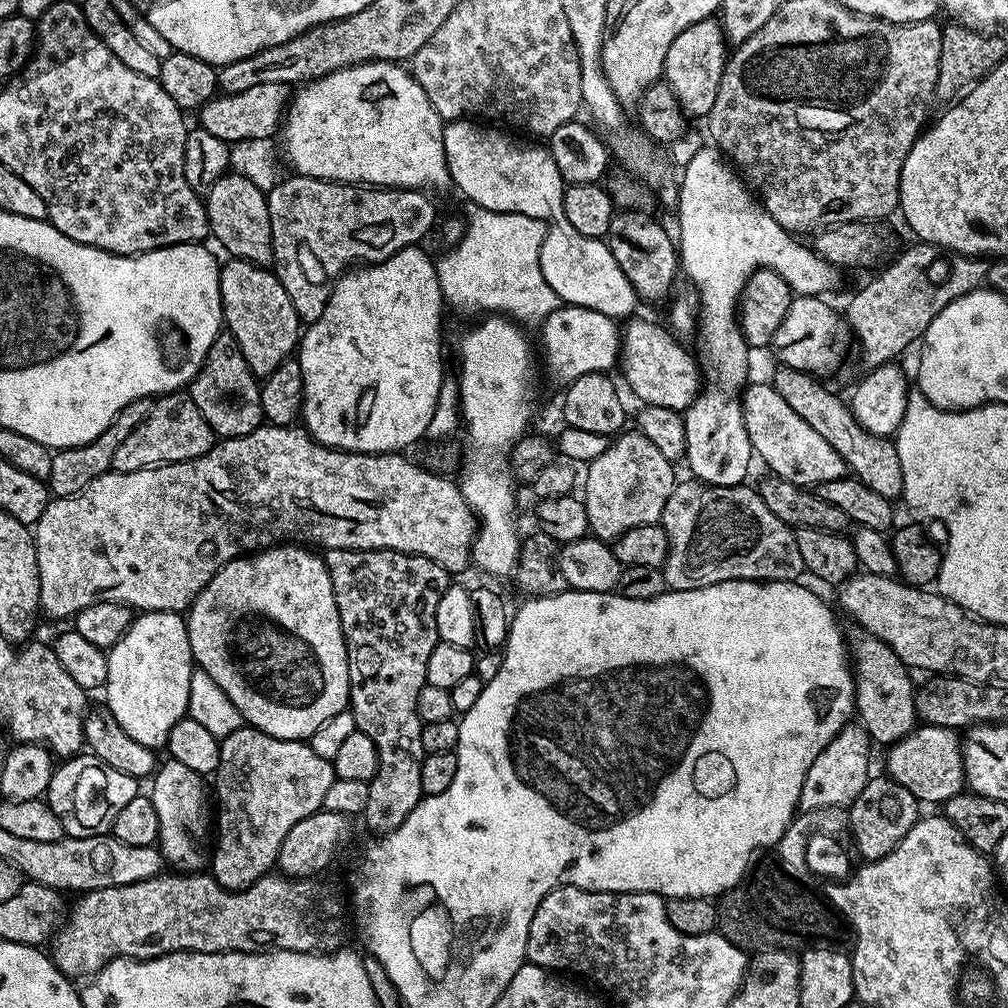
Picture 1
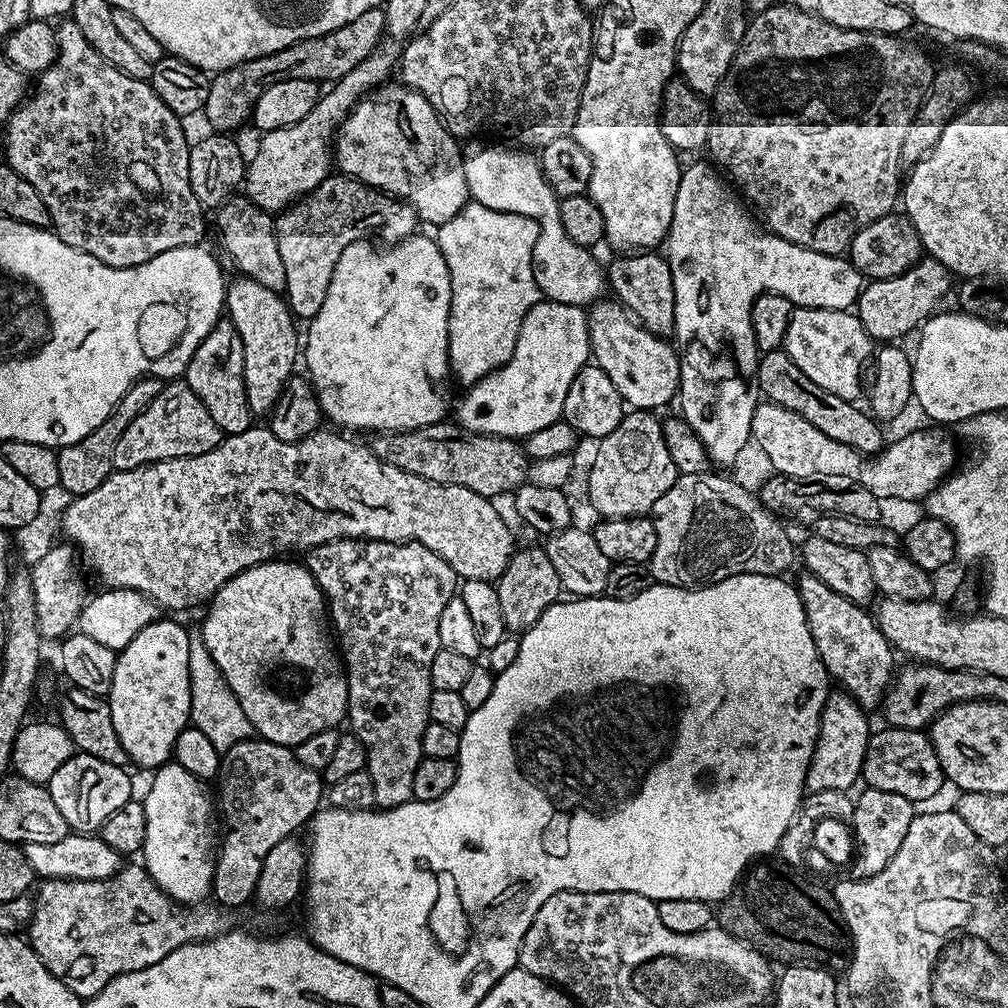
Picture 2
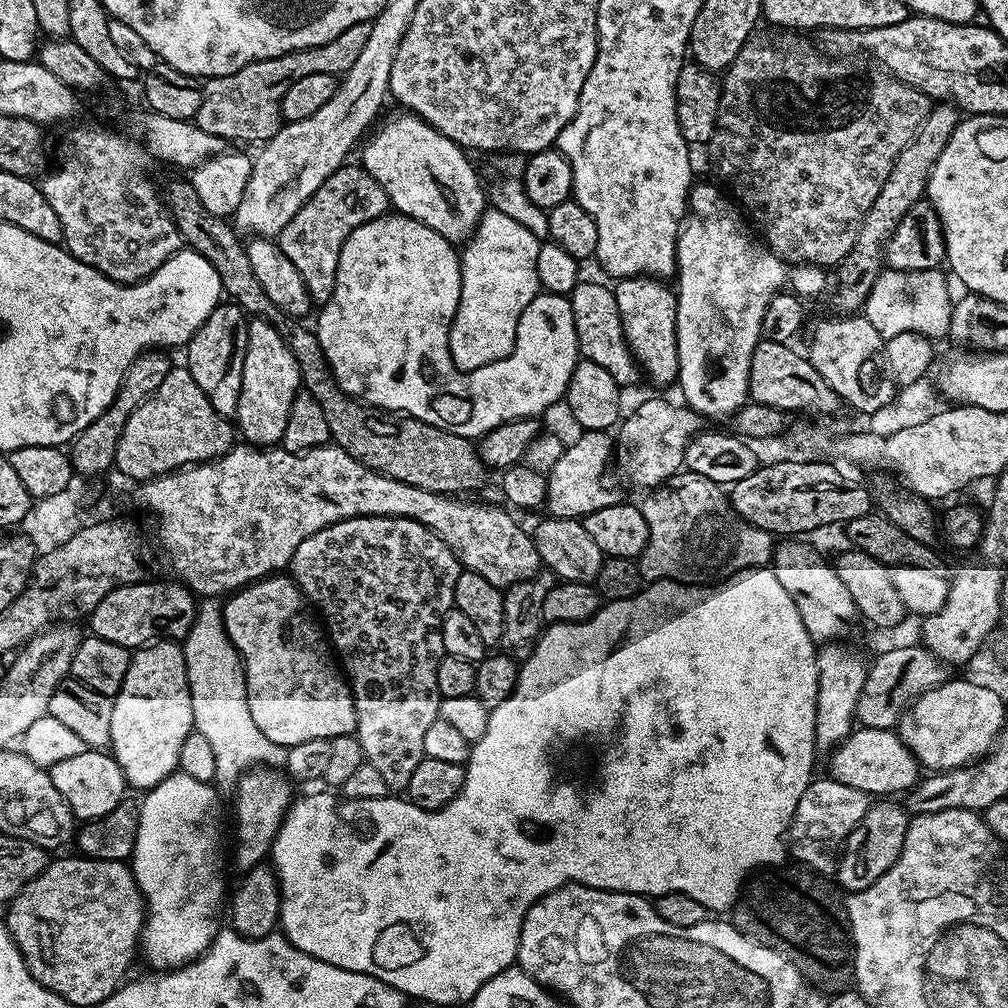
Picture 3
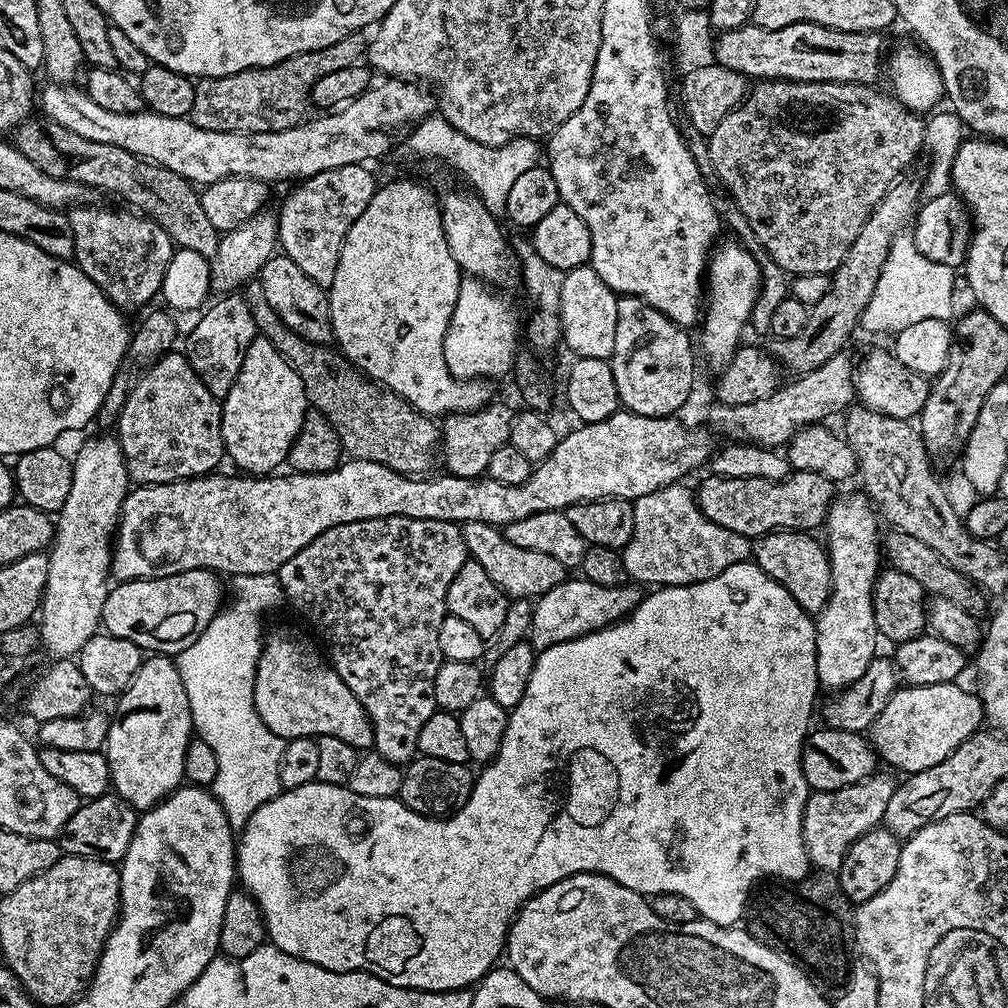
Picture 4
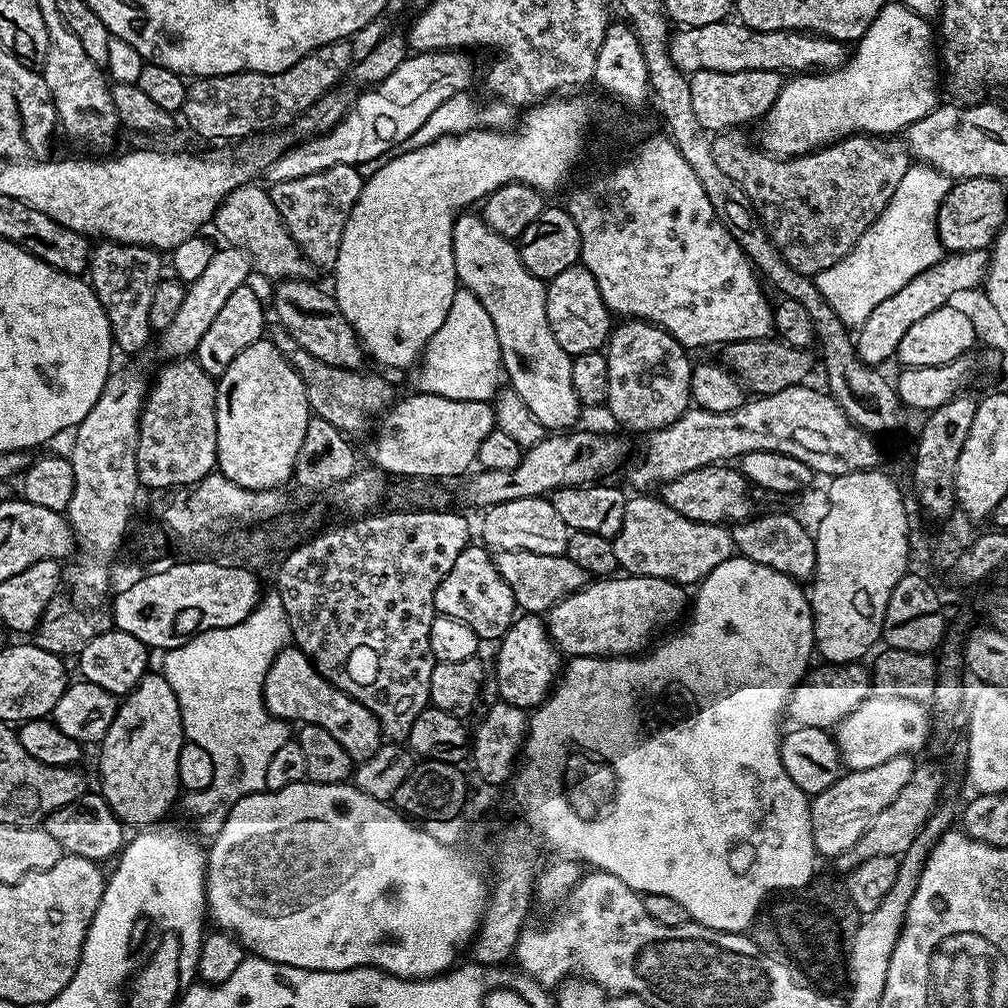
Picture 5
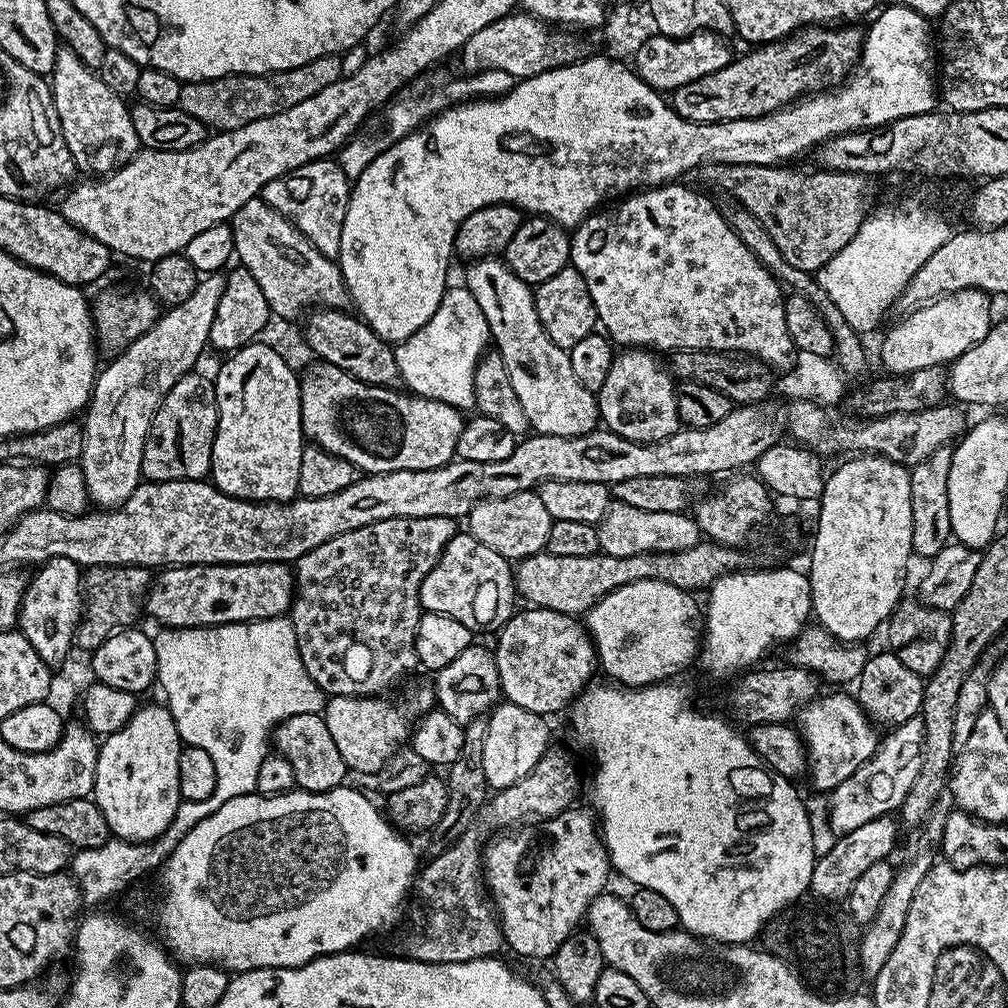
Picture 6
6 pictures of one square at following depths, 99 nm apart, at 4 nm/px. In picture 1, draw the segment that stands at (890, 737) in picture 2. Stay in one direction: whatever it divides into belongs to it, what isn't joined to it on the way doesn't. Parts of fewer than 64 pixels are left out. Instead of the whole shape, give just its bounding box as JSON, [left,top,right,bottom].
[887,723,966,806]

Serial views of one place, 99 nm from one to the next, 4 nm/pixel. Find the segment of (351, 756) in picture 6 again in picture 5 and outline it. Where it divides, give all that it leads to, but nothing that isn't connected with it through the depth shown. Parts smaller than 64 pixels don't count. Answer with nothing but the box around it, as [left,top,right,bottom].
[264,646,382,762]

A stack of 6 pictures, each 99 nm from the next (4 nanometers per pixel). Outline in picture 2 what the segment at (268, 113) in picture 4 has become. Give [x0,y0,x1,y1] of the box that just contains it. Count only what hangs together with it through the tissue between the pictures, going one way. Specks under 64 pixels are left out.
[203,7,385,134]

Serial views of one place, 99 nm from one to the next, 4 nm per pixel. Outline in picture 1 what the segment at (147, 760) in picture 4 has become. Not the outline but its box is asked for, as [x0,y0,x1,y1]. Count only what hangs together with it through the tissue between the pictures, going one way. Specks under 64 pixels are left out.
[106,612,194,750]

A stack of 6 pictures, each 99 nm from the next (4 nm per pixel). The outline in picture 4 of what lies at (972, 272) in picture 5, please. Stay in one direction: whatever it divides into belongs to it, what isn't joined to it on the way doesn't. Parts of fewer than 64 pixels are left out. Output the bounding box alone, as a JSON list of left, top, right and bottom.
[710,350,856,448]

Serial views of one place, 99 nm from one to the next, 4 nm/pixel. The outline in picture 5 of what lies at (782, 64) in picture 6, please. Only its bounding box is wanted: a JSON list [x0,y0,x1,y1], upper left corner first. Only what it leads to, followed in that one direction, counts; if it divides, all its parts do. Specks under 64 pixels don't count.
[689,69,785,134]

